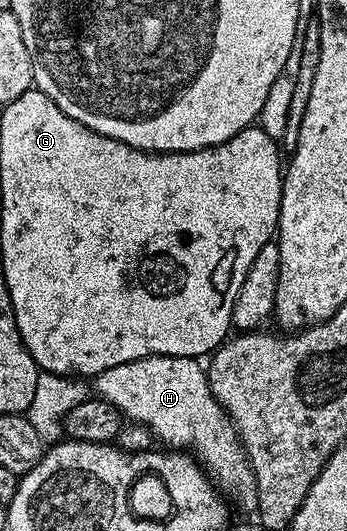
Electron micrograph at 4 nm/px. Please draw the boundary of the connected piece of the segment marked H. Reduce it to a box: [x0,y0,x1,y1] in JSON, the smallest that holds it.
[93,355,258,512]

